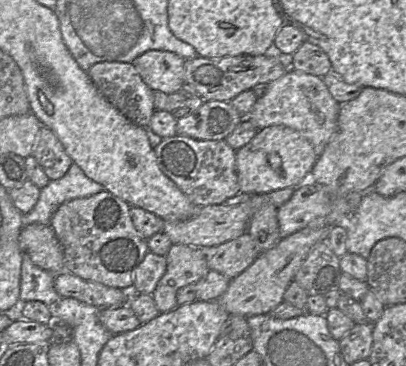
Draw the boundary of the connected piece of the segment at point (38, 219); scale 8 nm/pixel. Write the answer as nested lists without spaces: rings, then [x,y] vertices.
[[[72,163],[63,177],[49,180],[47,185],[40,189],[37,203],[31,211],[23,214],[22,224],[49,225],[51,216],[62,203],[88,197],[102,190],[104,190],[102,185],[89,179],[75,163]]]

